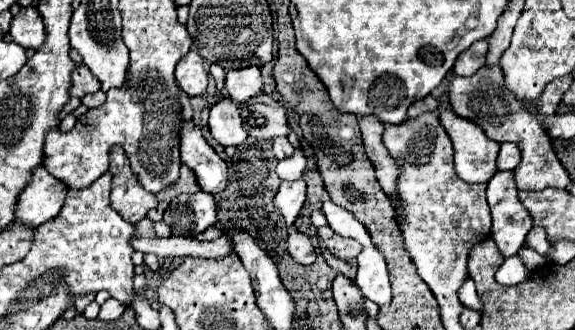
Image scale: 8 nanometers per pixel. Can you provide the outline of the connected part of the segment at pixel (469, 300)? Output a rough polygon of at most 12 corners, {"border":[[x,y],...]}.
{"border":[[471,278],[461,286],[459,296],[467,308],[483,314],[483,302],[475,294]]}

